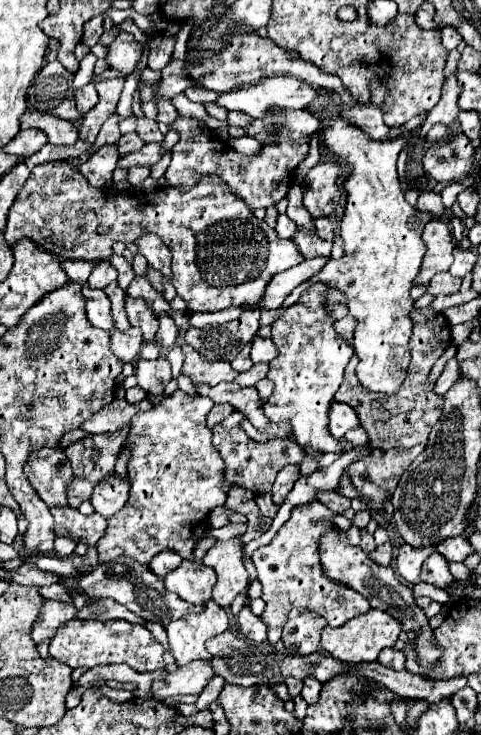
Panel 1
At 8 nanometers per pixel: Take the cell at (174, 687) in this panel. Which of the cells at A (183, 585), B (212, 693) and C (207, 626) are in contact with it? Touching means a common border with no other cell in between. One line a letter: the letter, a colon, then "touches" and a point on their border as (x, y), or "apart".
A: apart
B: touches (206, 685)
C: touches (196, 659)

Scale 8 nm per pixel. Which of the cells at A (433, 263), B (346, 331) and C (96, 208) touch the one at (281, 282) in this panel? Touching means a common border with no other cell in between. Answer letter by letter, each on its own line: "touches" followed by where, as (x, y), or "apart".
A: apart
B: apart
C: touches (273, 277)

